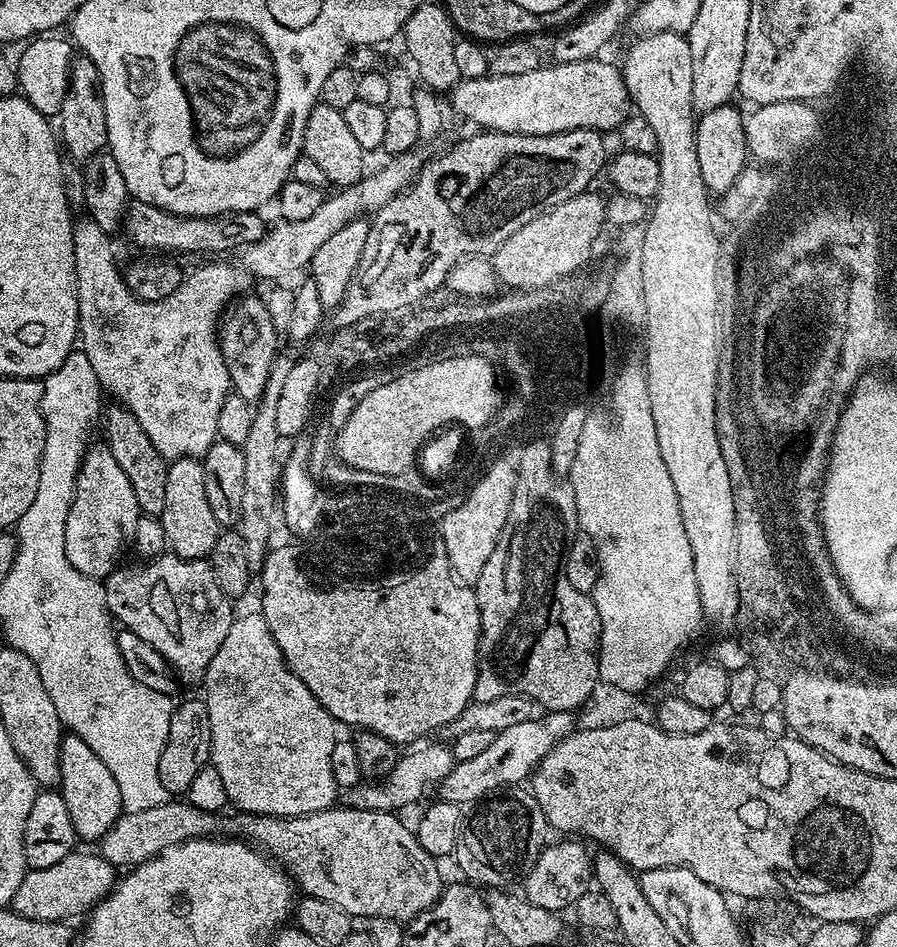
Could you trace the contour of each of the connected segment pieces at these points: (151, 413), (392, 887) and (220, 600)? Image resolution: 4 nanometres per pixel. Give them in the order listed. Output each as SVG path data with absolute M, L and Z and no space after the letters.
M91 218L83 219L77 219L72 225L72 233L74 234L74 274L76 275L78 314L80 315L78 340L82 345L82 351L86 354L86 358L90 358L90 366L94 366L94 374L98 374L101 389L107 395L109 392L115 403L122 405L126 410L130 410L130 414L134 414L134 418L138 418L142 430L146 430L150 442L154 442L154 450L158 450L158 454L162 454L165 460L169 462L181 460L183 456L204 457L210 450L212 443L218 439L216 434L218 430L218 410L222 410L222 402L230 394L228 370L226 362L222 358L222 350L218 339L218 325L229 305L251 289L248 287L254 283L253 277L239 263L227 264L224 261L227 259L220 258L217 259L220 260L217 264L204 264L201 268L194 269L189 276L187 273L181 279L178 290L174 290L174 294L170 294L161 300L139 300L128 288L128 281L122 268L120 272L119 266L116 265L116 248L112 245L113 237L106 230L102 230L102 226L98 226L98 222L94 222Z
M333 806L315 812L314 814L306 814L305 816L254 816L251 814L232 814L228 821L225 822L224 828L229 837L243 838L245 841L251 842L253 845L259 846L275 863L279 864L285 872L288 873L293 885L303 895L313 896L314 898L322 898L326 902L334 902L334 906L338 906L342 910L346 910L346 914L350 914L353 918L371 918L381 916L382 918L394 918L401 922L407 922L414 919L419 912L425 912L431 904L440 896L442 891L442 883L440 884L440 868L437 857L426 854L426 850L422 850L422 846L418 842L415 831L411 827L408 828L399 820L399 815L391 812L375 812L374 810L362 810L361 808L353 808L351 806Z
M161 554L155 559L138 564L140 565L137 568L128 568L125 572L122 570L123 567L117 566L103 581L109 613L119 623L121 620L120 624L125 629L150 642L154 650L172 665L181 681L203 681L204 671L210 666L210 658L218 654L218 646L222 646L222 641L226 639L226 633L232 625L233 601L226 594L222 594L214 578L212 565L207 559L183 560L181 556Z

